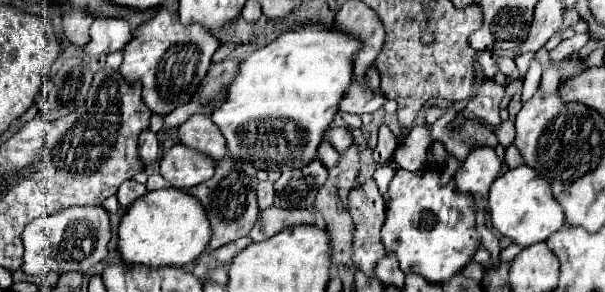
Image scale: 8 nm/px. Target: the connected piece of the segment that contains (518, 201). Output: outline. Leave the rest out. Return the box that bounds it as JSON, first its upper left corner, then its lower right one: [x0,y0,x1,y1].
[489,164,565,248]

